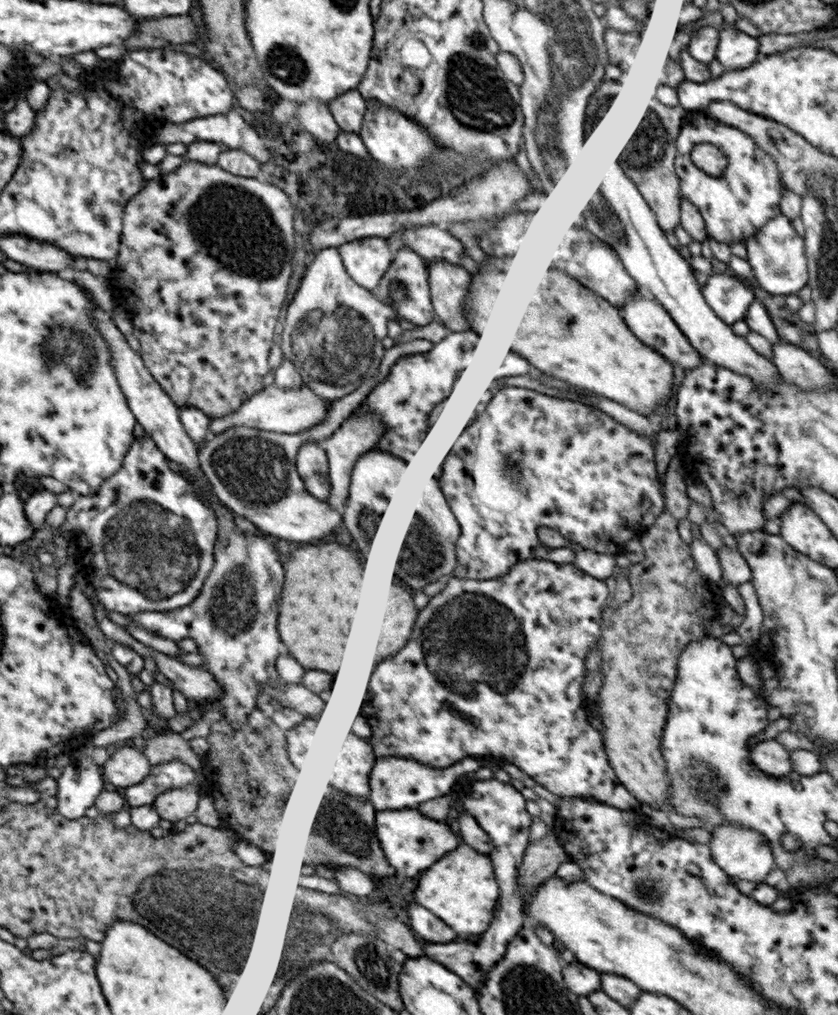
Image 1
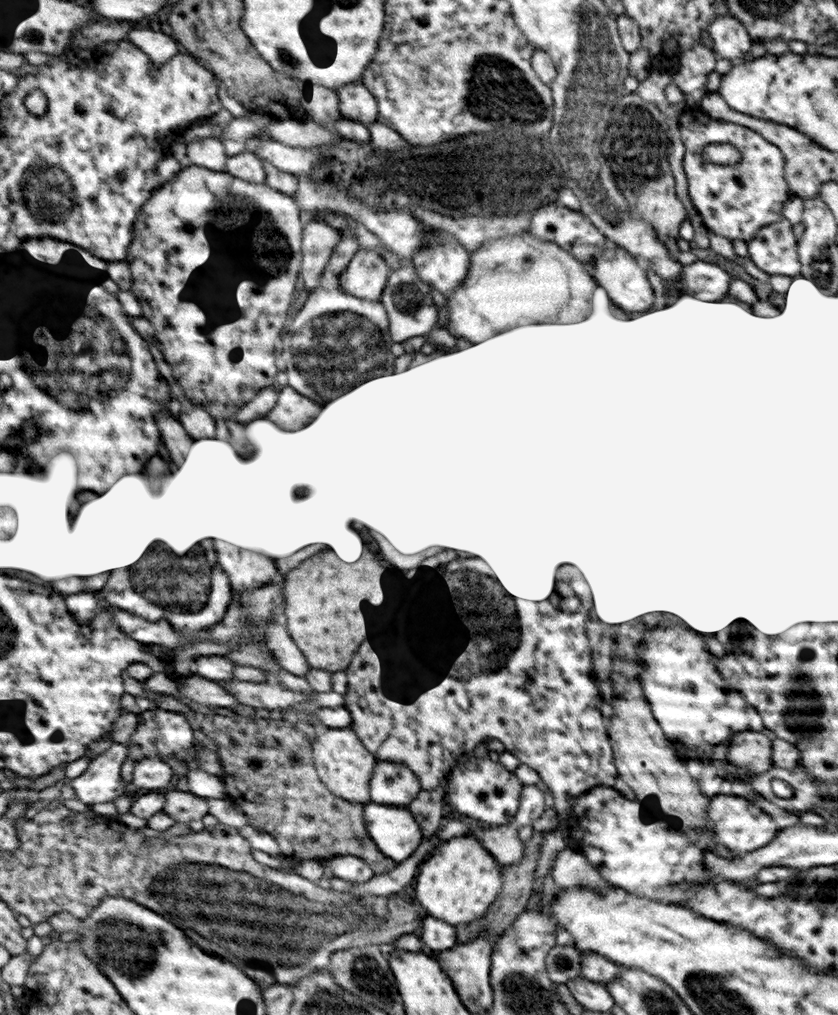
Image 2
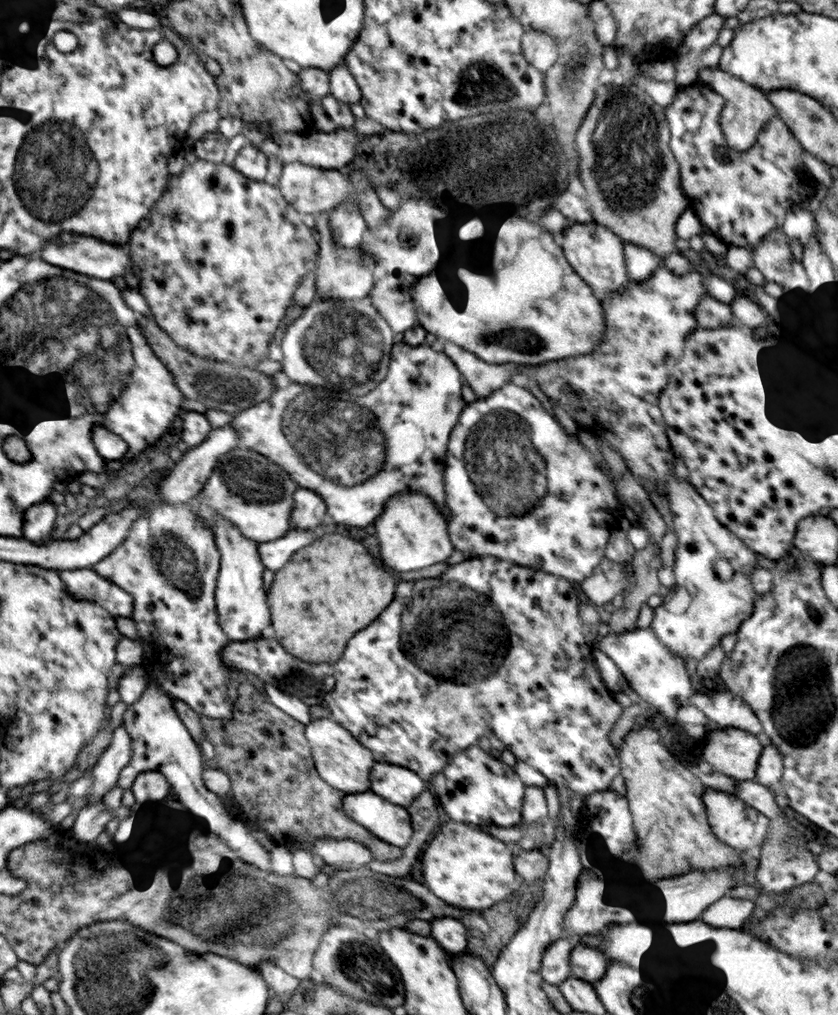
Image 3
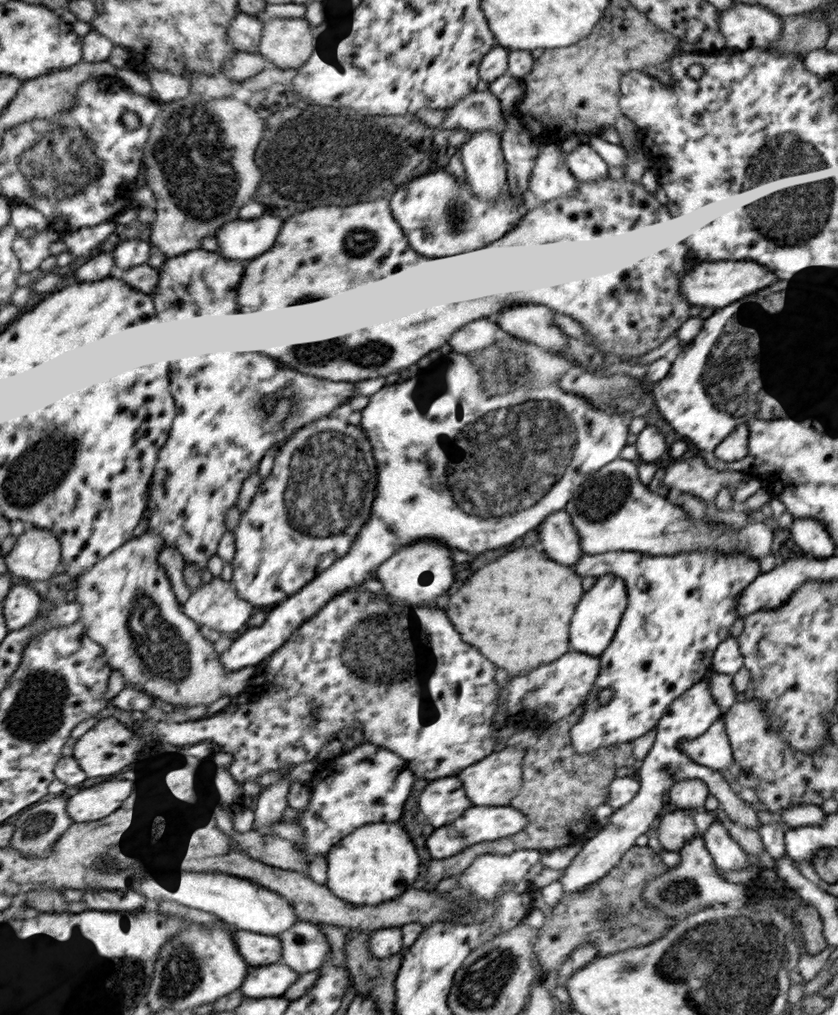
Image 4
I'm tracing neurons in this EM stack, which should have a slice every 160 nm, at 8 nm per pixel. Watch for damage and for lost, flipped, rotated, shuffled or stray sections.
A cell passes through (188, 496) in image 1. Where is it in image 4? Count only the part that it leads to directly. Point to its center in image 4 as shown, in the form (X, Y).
(676, 611)

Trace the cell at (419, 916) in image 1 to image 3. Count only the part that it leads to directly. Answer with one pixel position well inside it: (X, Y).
(450, 934)

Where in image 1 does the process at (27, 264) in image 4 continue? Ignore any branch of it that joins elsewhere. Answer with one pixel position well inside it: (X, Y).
(779, 257)

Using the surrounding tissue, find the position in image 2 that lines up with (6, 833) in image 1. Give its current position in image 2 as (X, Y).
(18, 827)

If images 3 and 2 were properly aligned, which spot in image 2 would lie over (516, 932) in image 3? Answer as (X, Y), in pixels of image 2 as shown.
(509, 930)

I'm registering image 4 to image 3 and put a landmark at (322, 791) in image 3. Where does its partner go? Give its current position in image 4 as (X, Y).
(521, 805)

